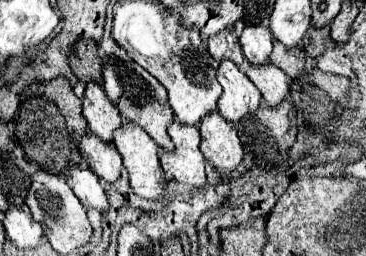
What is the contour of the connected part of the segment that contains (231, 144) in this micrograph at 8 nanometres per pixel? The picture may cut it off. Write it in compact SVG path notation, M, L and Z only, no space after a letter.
M213 112L211 116L203 118L199 130L201 152L215 170L219 170L221 174L229 174L243 162L245 152L239 142L235 124L223 120L223 116L217 116L217 112Z

